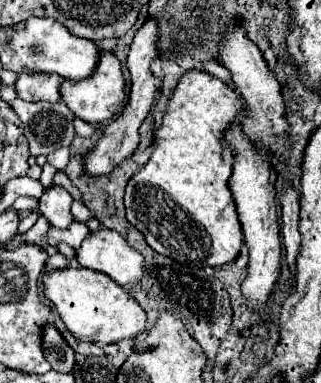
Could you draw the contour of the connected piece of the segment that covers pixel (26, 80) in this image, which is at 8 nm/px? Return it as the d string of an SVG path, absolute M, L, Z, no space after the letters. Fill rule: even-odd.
M18 72L18 78L16 78L16 94L20 100L26 100L26 102L58 102L60 100L60 84L62 84L62 78L56 76L56 74L44 74L44 72L38 72L38 74L22 74Z

